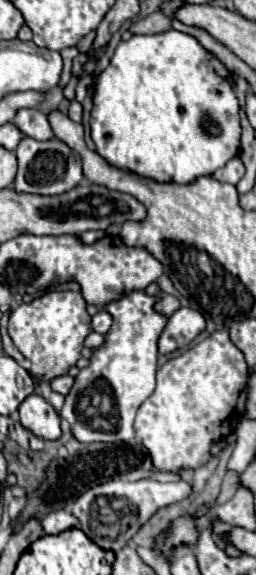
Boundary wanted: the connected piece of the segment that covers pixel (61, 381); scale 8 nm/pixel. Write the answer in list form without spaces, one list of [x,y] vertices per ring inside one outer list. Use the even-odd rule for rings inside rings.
[[[57,376],[57,378],[53,378],[51,382],[49,382],[49,386],[55,390],[55,392],[61,392],[61,394],[67,394],[69,392],[69,388],[73,386],[73,378],[71,376]]]

